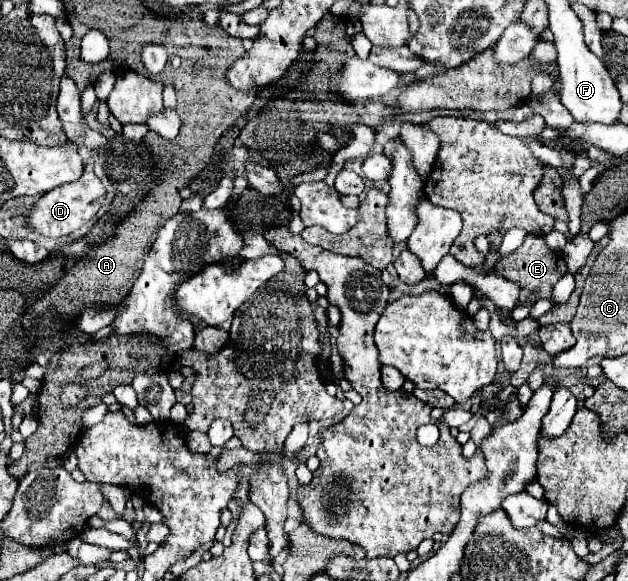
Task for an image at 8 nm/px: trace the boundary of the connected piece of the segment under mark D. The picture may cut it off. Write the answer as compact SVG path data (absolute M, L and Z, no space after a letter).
M94 151L92 158L90 158L84 167L84 173L78 181L74 183L66 183L66 185L60 185L52 191L48 191L46 195L40 197L40 201L34 205L34 211L32 215L28 217L28 223L42 235L46 237L64 237L64 235L70 235L72 231L80 229L88 219L92 219L98 209L102 207L104 203L104 197L106 197L106 191L100 183L100 179L93 173L94 162L97 158L97 152Z

